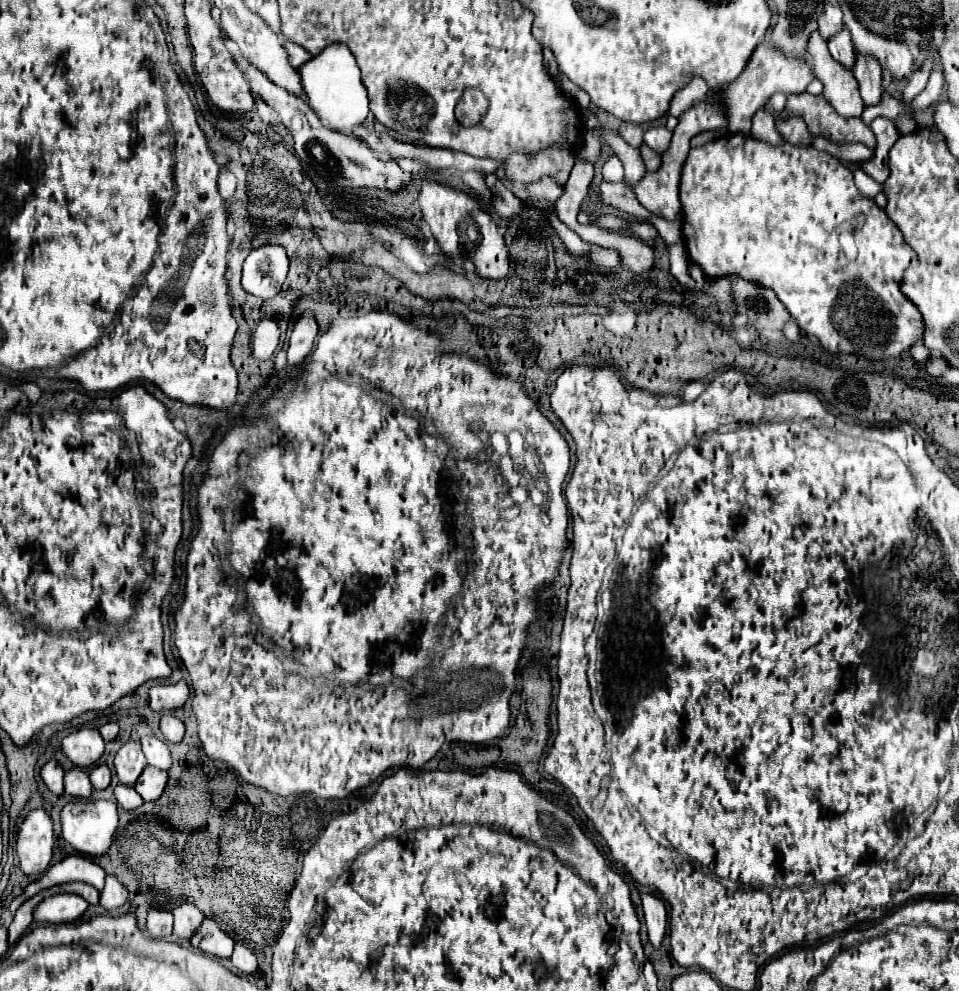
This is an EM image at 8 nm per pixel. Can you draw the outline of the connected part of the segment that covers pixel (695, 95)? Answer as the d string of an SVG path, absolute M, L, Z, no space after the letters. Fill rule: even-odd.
M692 77L692 81L684 89L680 89L680 93L676 93L676 97L672 99L672 105L666 111L666 115L676 115L678 117L686 109L690 109L694 103L702 101L702 97L706 97L706 93L708 93L706 81L702 81L702 77ZM676 105L680 105L680 109Z

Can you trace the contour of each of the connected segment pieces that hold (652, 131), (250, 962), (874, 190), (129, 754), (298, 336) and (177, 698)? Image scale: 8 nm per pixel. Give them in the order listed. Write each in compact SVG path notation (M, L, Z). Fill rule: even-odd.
M650 127L644 133L644 143L659 154L664 153L670 145L670 131L666 127Z
M236 945L234 947L234 953L232 953L232 957L230 957L230 961L234 963L234 967L236 969L240 969L242 973L254 973L256 971L256 955L248 949L248 947L244 947L244 945Z
M854 167L854 181L856 181L856 187L860 189L860 193L864 193L866 197L876 197L878 193L882 193L882 183L878 183L870 175L866 175L862 167Z
M128 741L120 747L120 751L114 757L114 767L120 783L134 785L134 781L138 781L138 775L146 767L146 757L142 757L138 741Z
M304 311L298 315L292 335L290 335L290 347L288 347L288 365L296 367L304 363L304 359L310 355L314 347L314 339L318 335L318 325L312 311Z
M178 681L168 687L150 689L150 709L152 711L174 711L180 709L190 699L190 689L186 681Z

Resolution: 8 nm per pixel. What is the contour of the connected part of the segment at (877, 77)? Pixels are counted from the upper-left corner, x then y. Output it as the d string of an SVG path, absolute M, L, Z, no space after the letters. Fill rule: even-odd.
M860 55L856 57L854 77L860 85L860 95L864 105L878 105L882 101L882 69L874 57Z

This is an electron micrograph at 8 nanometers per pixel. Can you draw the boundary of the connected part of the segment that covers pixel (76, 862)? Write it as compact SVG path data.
M70 855L70 857L64 857L60 863L52 865L46 871L46 877L48 877L50 885L62 885L62 883L70 883L70 881L84 881L84 883L94 885L98 891L102 891L106 873L94 861L90 861L82 855Z

